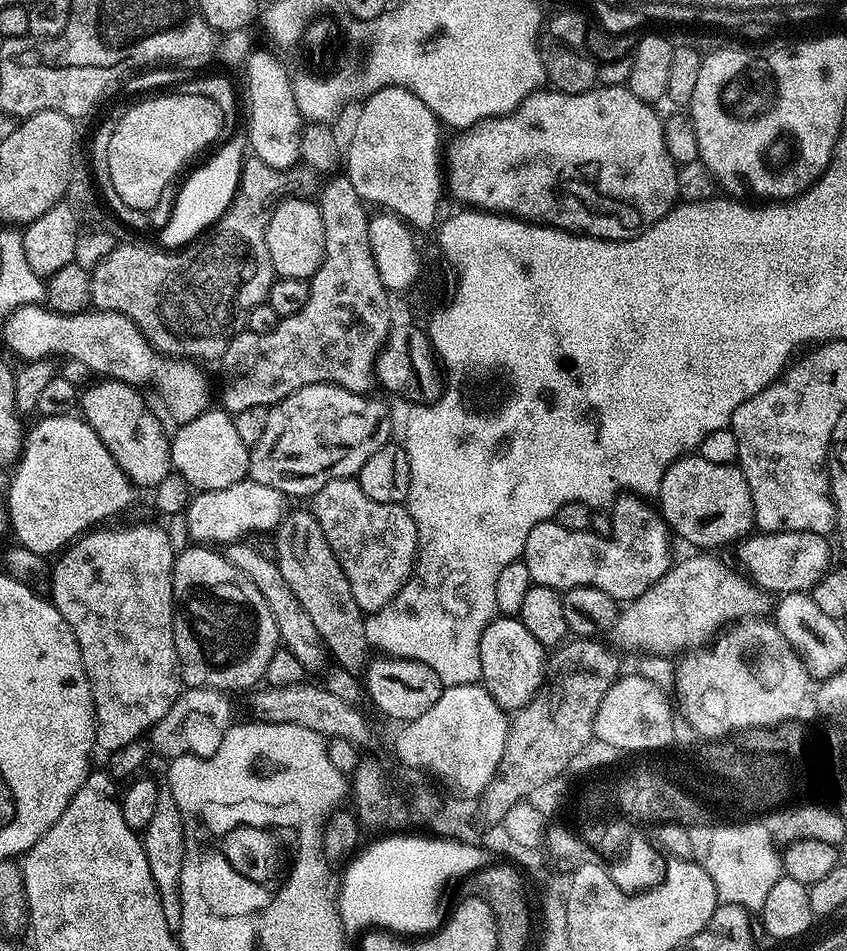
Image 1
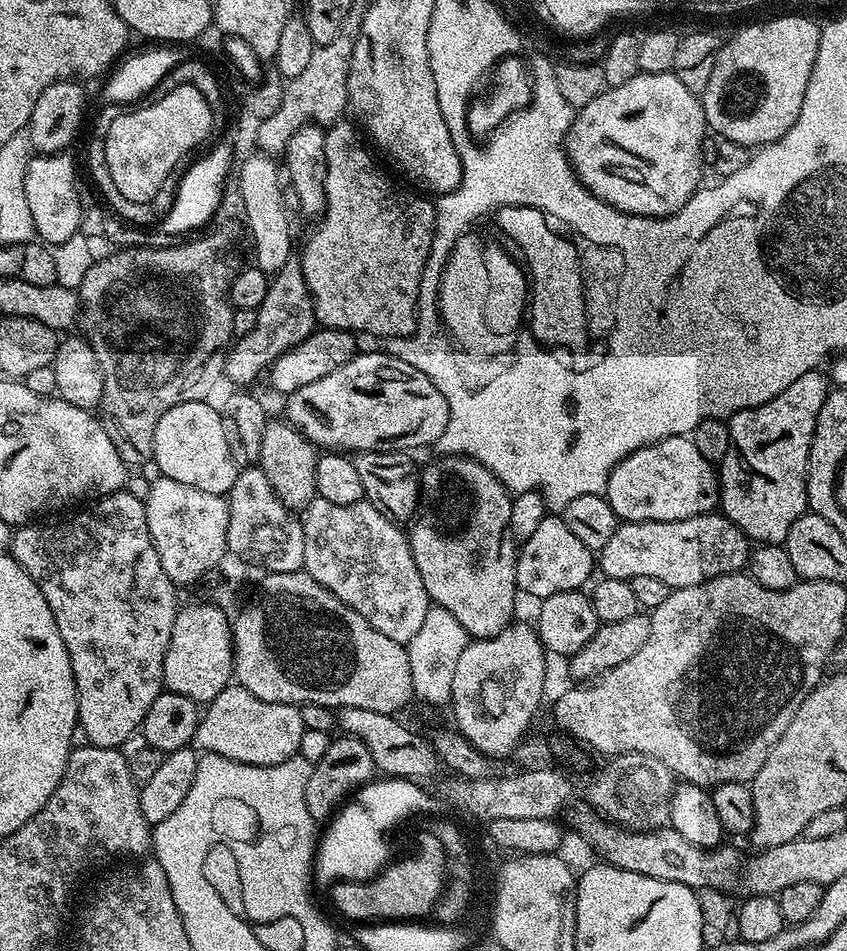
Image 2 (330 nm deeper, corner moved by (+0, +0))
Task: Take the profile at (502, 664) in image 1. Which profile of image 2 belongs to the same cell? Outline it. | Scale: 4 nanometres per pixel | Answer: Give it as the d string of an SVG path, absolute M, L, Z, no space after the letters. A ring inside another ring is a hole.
M445 456L433 464L423 466L419 473L419 499L428 509L411 521L406 535L414 554L414 566L422 574L429 601L444 612L454 614L468 631L472 640L485 640L502 634L513 623L516 612L516 558L517 545L508 534L512 496L503 482L486 466L469 456Z

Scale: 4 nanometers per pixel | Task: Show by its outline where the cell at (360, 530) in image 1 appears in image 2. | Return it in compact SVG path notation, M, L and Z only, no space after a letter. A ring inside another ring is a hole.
M316 496L303 509L302 519L306 538L303 571L314 578L314 582L326 586L326 590L333 592L346 606L362 614L362 618L366 618L374 630L382 630L386 638L394 638L394 642L408 645L414 634L418 634L430 601L426 586L422 586L422 574L418 574L418 566L414 566L414 554L408 545L405 529L397 521L383 516L366 499L350 506L338 506L334 502L326 502L326 498Z

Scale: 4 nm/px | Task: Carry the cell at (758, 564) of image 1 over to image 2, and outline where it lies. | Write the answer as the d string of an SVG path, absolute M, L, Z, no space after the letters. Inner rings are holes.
M708 512L704 516L682 518L674 522L642 522L641 524L621 523L616 529L614 538L606 542L606 546L598 553L598 568L604 576L631 580L634 576L658 578L658 582L666 582L666 586L689 588L698 586L707 580L719 576L730 576L739 573L750 559L750 541L743 530L734 526L722 514Z

